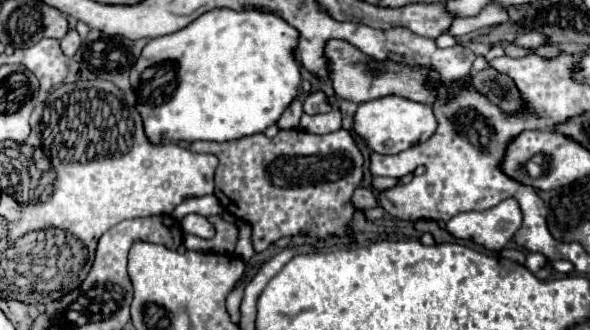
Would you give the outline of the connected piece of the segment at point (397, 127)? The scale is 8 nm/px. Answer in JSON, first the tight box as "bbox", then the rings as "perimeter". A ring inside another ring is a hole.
{"bbox":[354,97,436,155],"perimeter":[[[384,97],[358,105],[358,111],[354,113],[354,131],[364,137],[372,151],[396,155],[416,143],[430,139],[436,131],[436,115],[426,103],[416,103],[404,97]]]}

